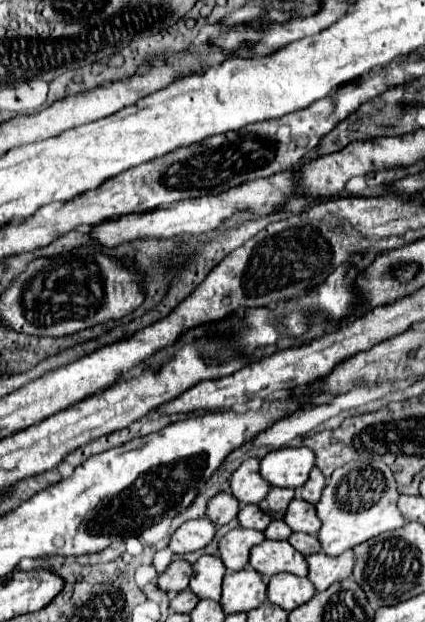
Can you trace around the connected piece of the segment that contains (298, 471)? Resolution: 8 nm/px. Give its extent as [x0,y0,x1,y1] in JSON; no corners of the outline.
[260,448,316,488]

